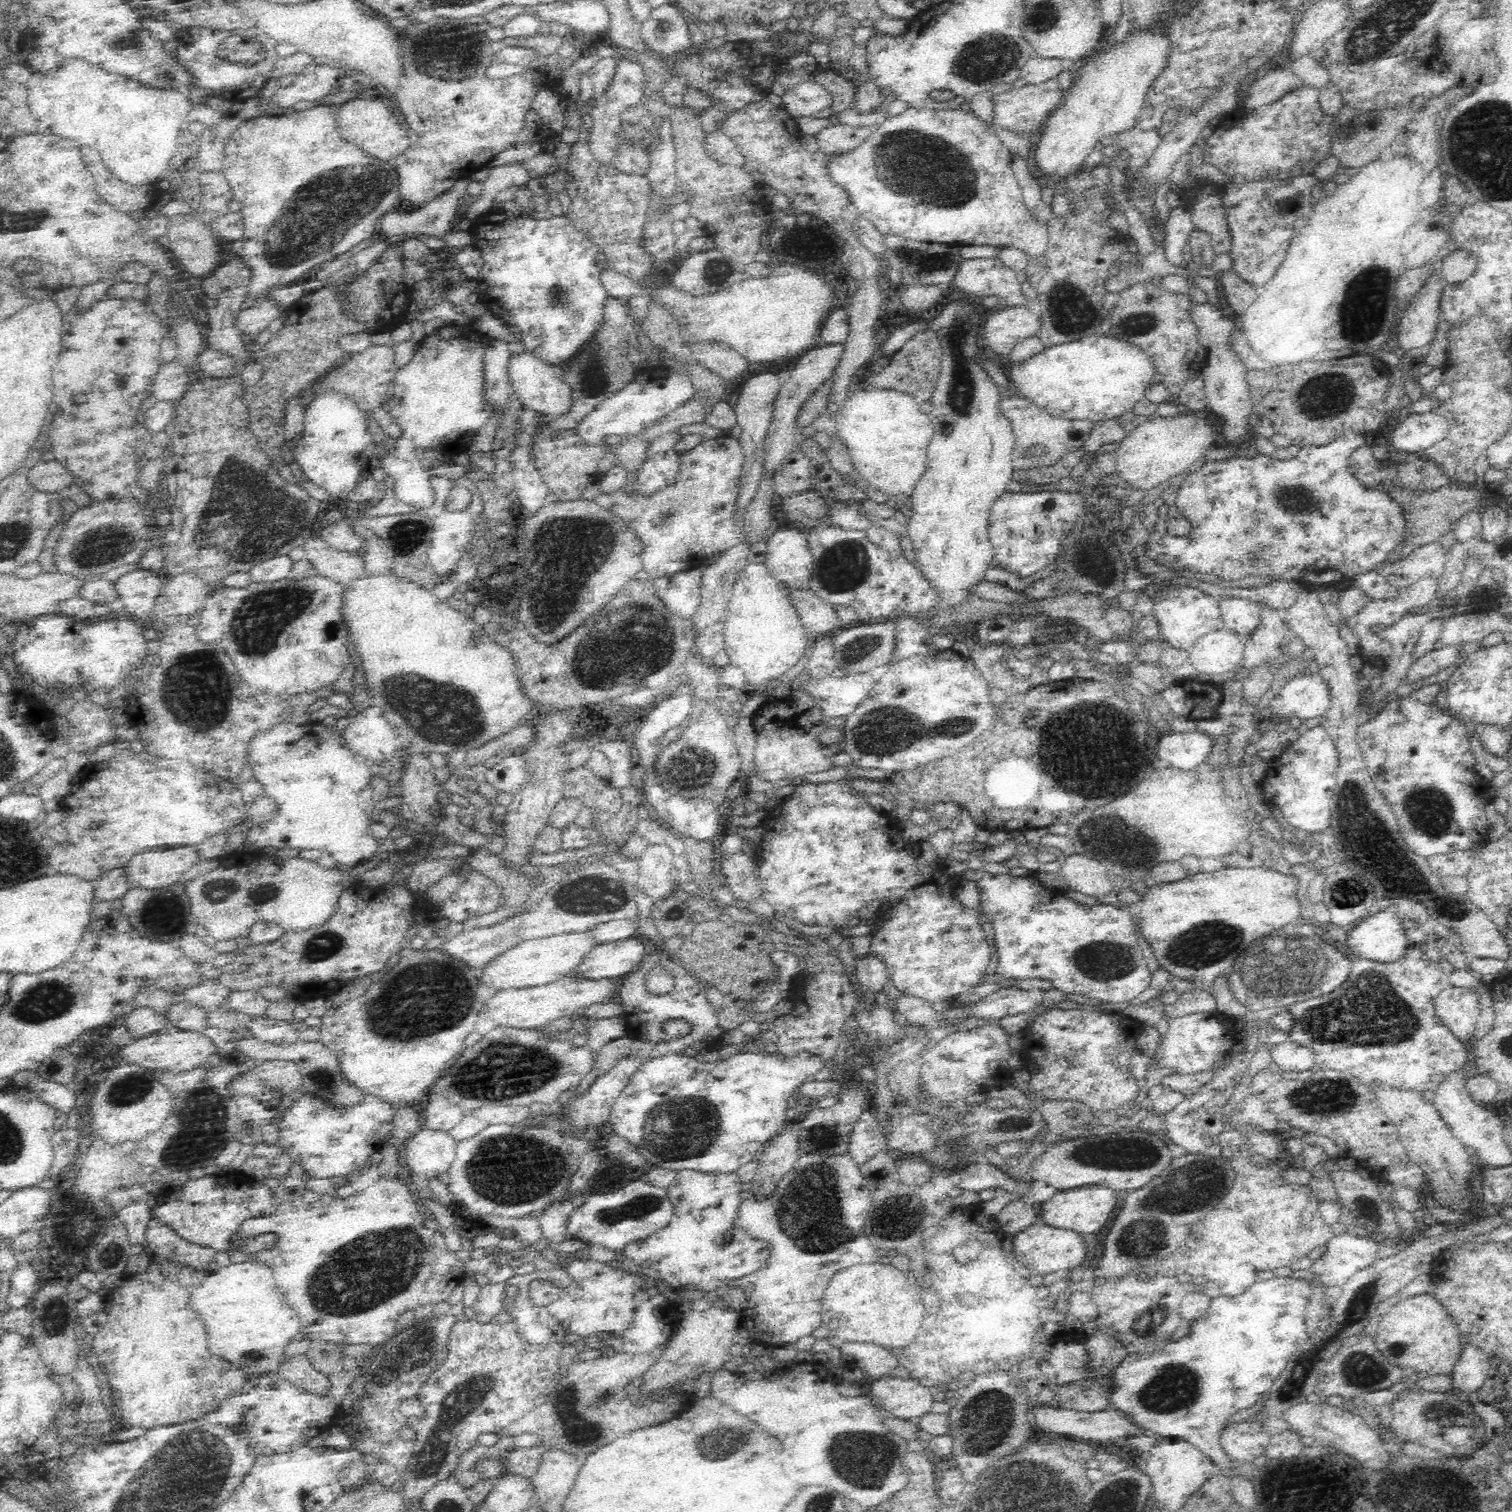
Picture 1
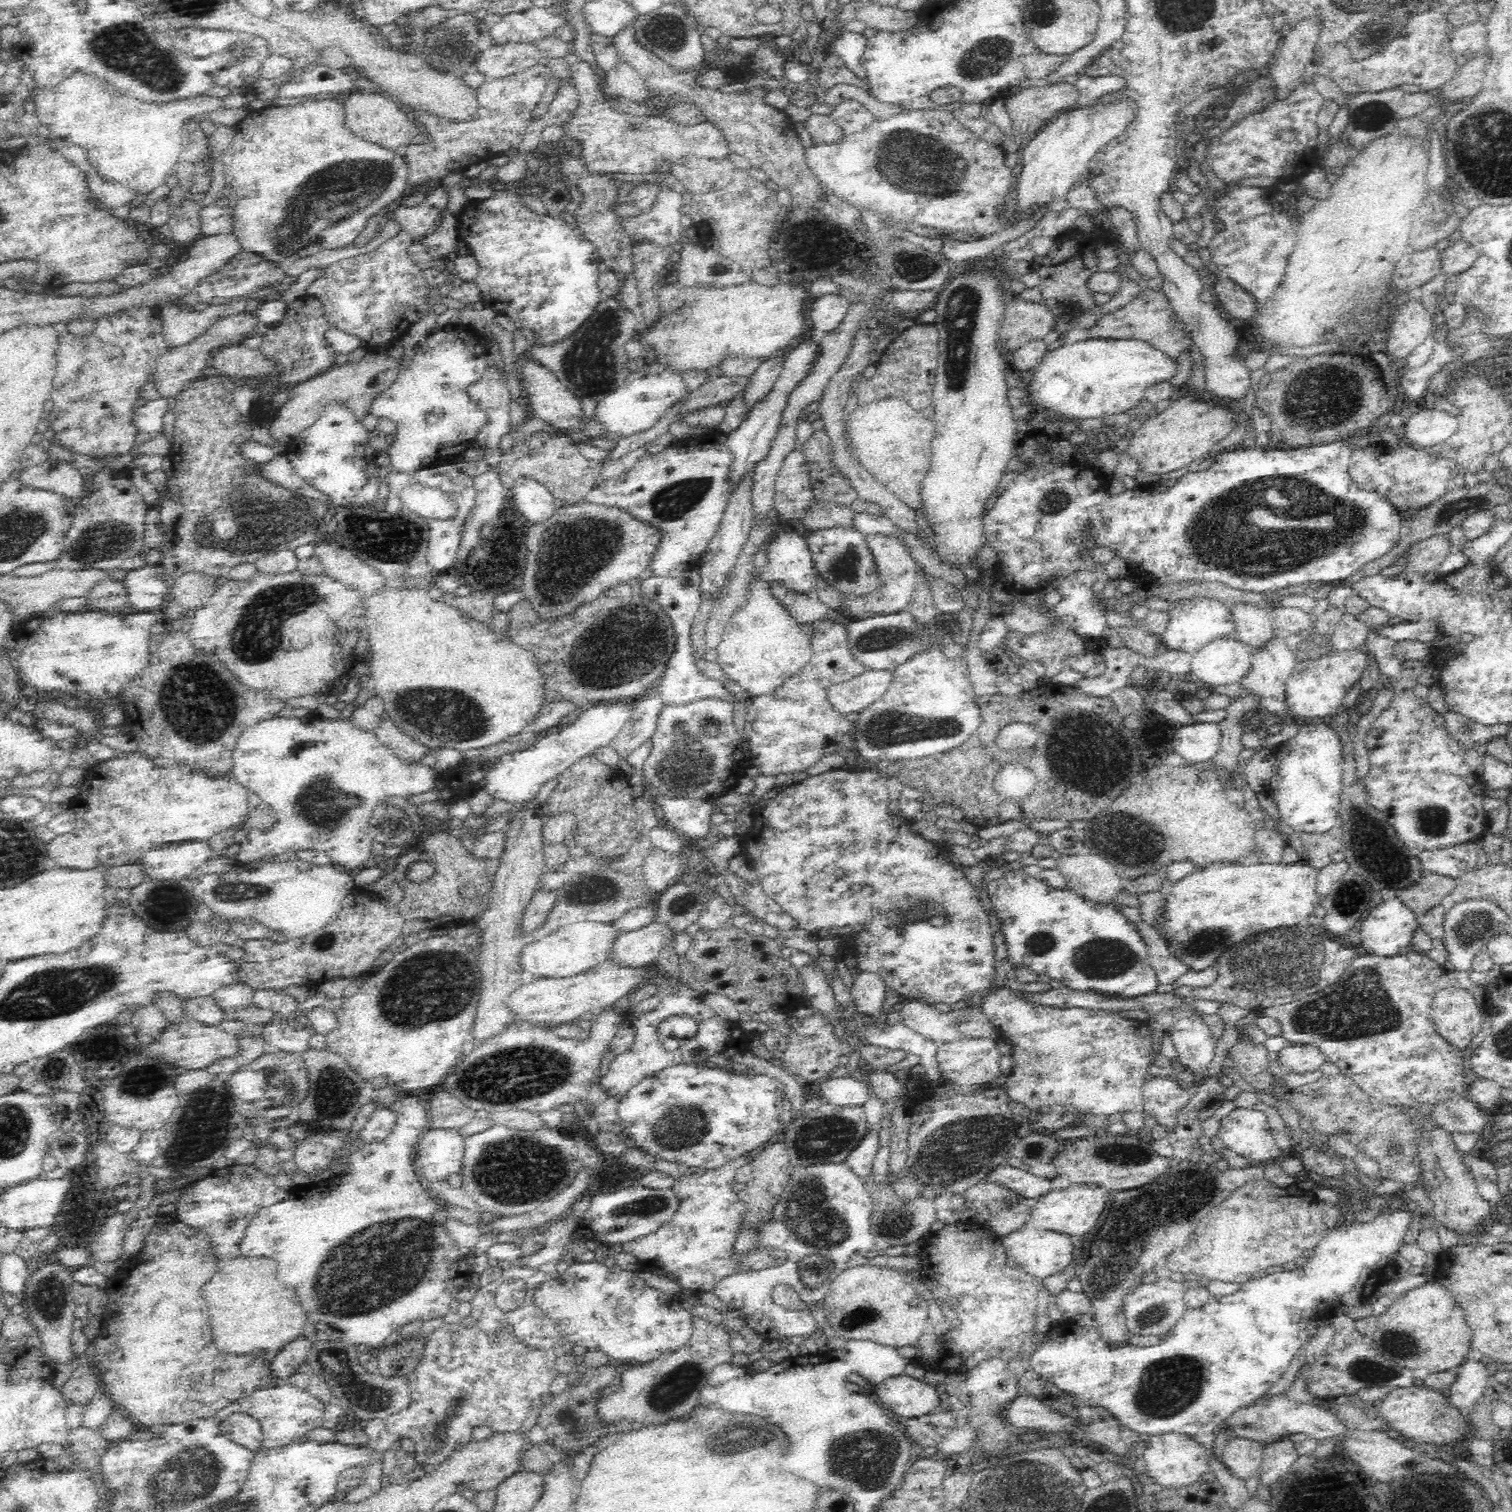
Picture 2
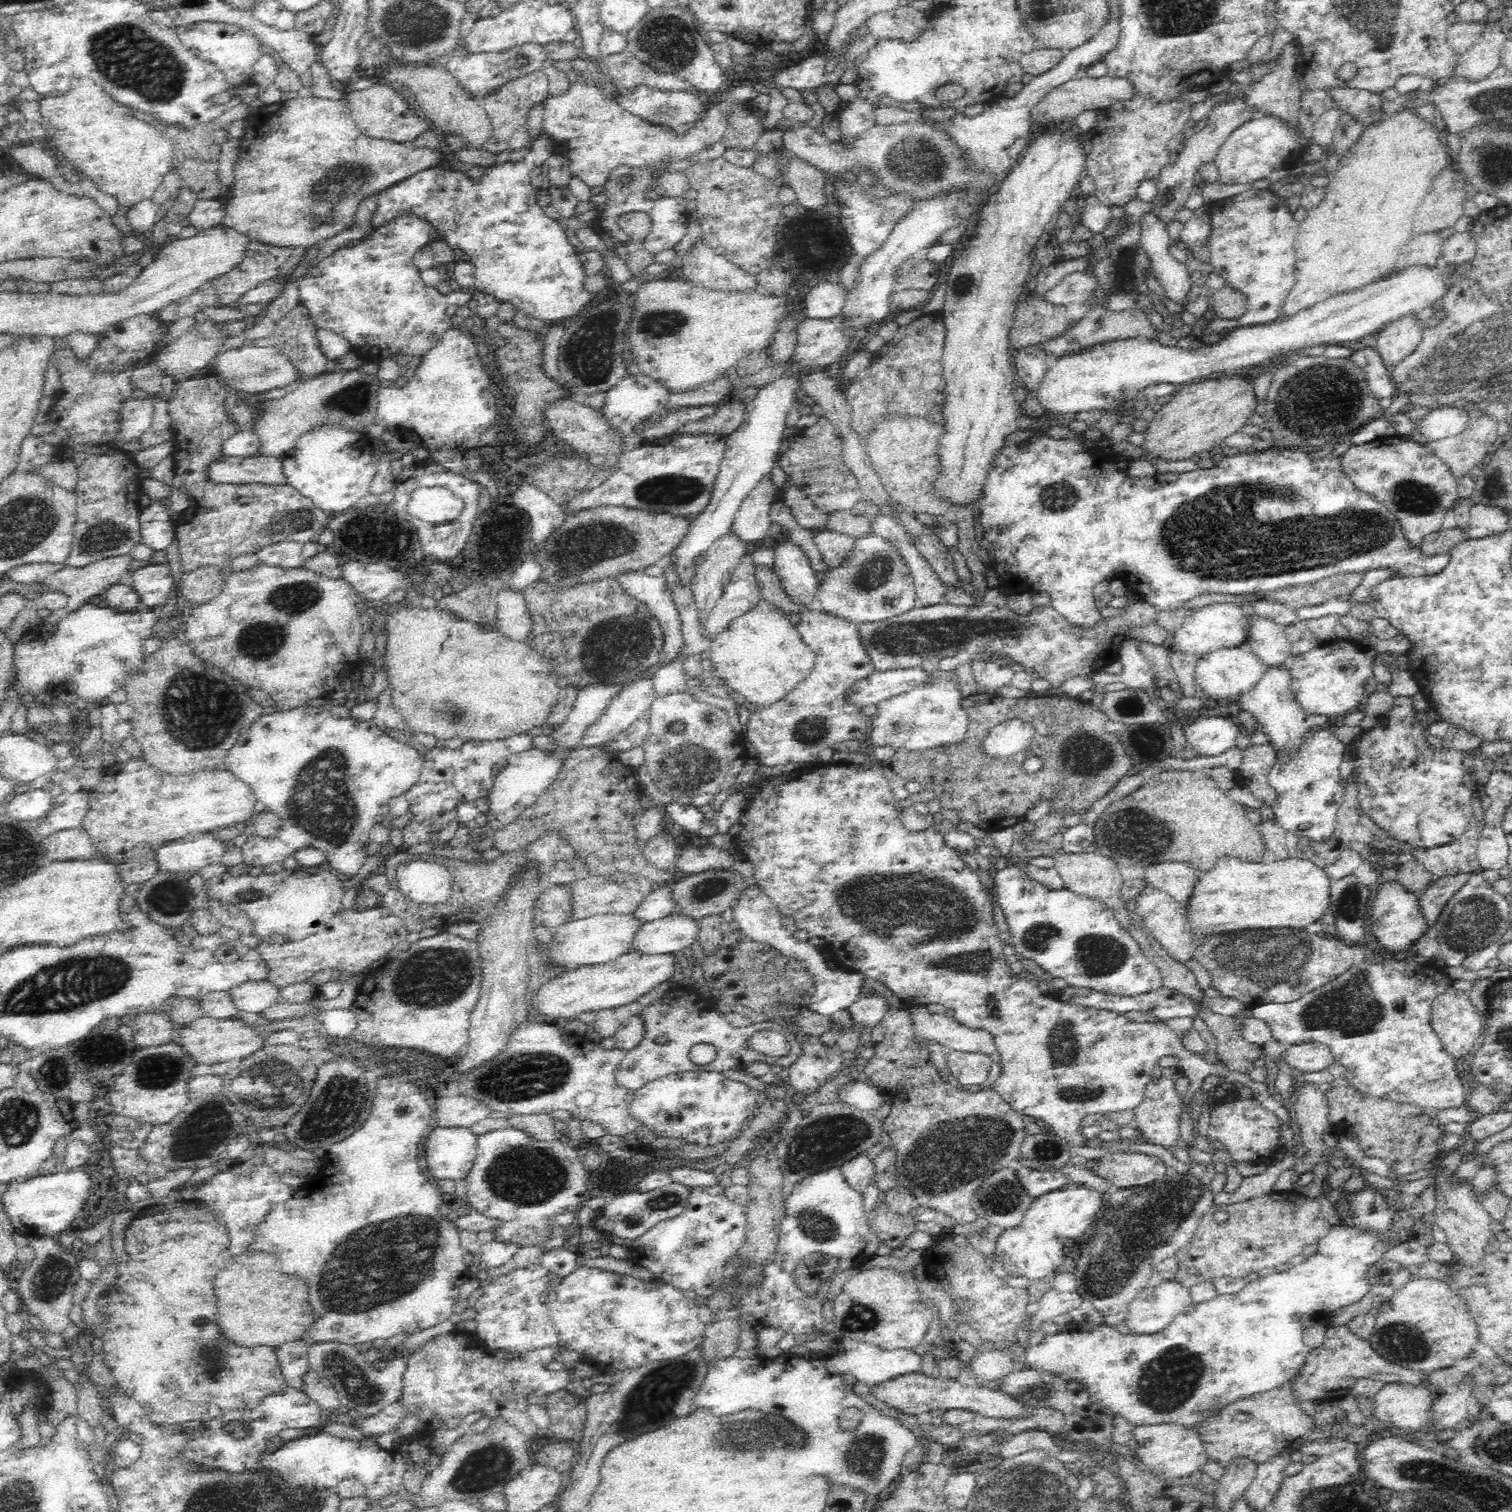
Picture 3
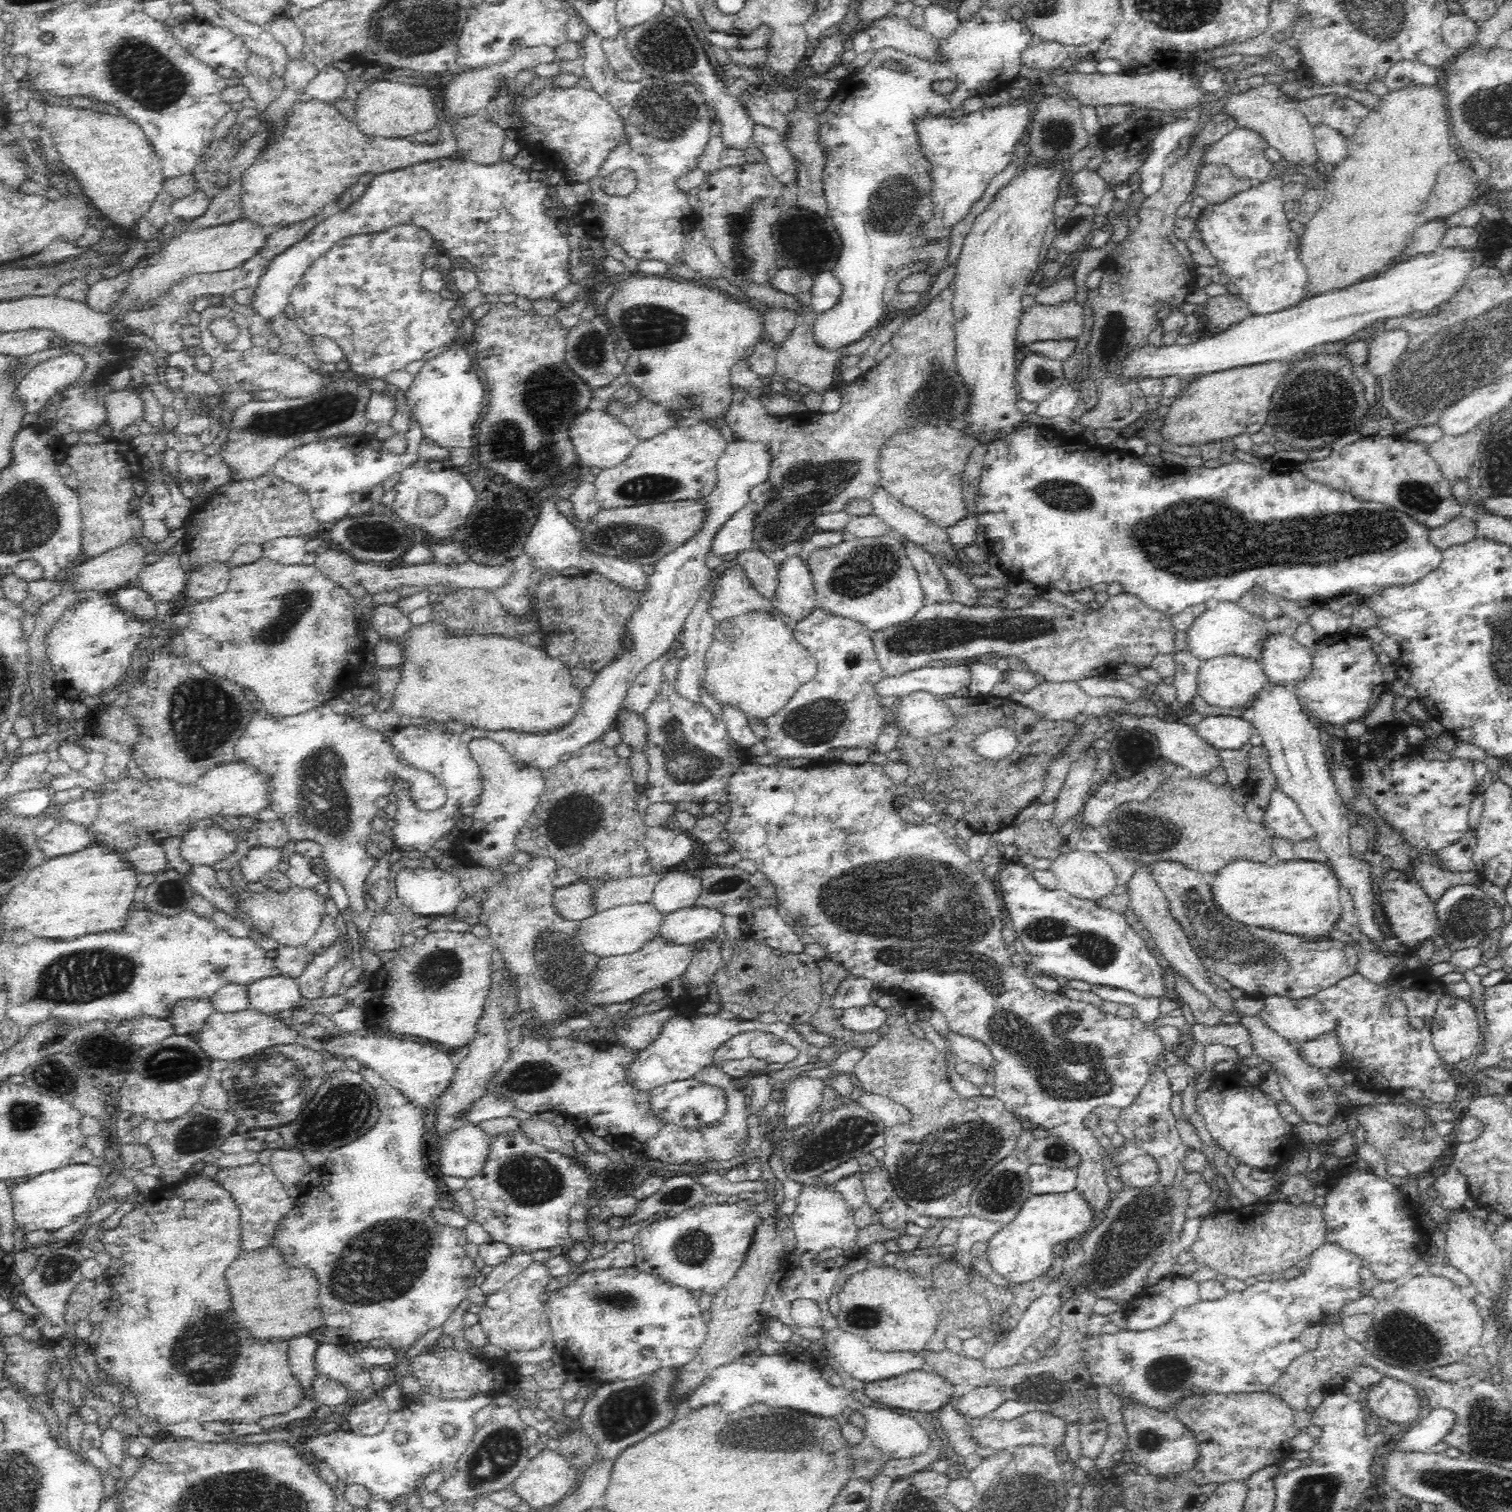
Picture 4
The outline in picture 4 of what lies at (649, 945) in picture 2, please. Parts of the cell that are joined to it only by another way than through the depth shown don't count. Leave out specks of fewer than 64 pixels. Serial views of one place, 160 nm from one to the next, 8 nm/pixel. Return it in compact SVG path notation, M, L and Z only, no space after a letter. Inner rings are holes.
M704 906L681 908L664 915L658 937L668 945L696 946L723 928L722 917L720 912Z

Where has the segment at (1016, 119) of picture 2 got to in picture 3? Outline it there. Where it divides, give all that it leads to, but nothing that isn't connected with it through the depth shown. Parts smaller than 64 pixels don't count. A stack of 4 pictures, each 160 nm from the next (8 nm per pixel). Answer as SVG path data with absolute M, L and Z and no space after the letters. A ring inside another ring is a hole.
M1102 76L1102 78L1082 77L1080 79L1070 80L1066 84L1061 84L1050 90L1032 110L1029 112L1029 121L1031 124L1045 126L1048 122L1062 121L1065 123L1074 122L1079 112L1084 110L1100 110L1110 106L1112 102L1118 100L1128 100L1134 94L1134 85L1125 78L1112 78L1111 76Z

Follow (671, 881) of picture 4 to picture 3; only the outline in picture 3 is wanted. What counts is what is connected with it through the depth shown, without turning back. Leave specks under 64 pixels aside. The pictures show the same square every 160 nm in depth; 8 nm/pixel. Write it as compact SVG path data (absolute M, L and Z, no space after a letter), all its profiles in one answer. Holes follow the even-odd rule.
M664 884L648 894L631 913L634 921L642 925L669 916L673 907L671 890L671 884Z

